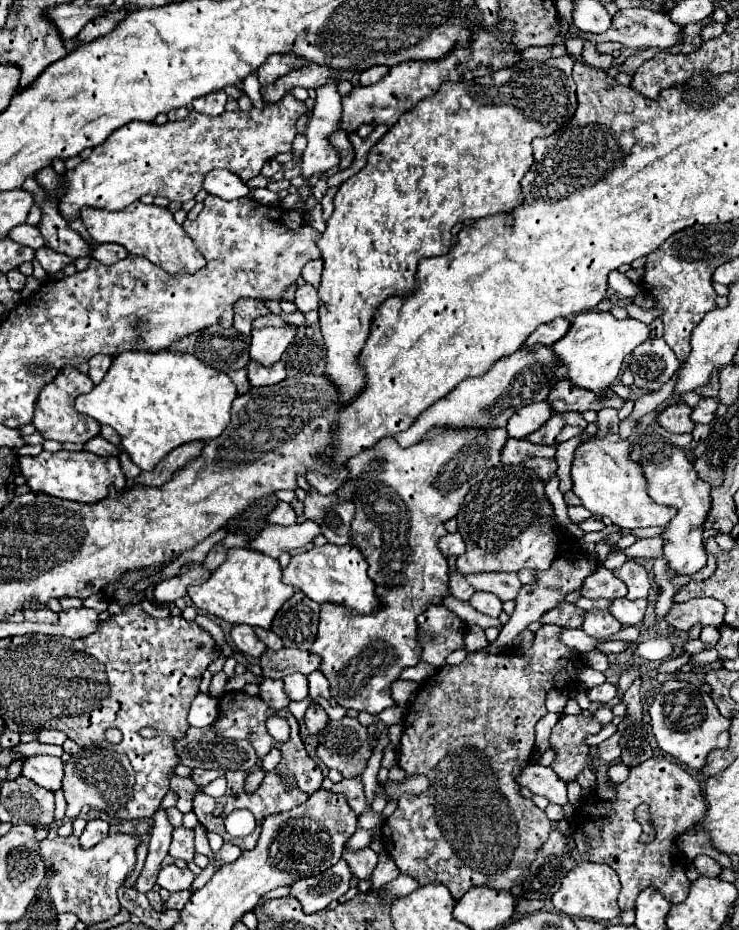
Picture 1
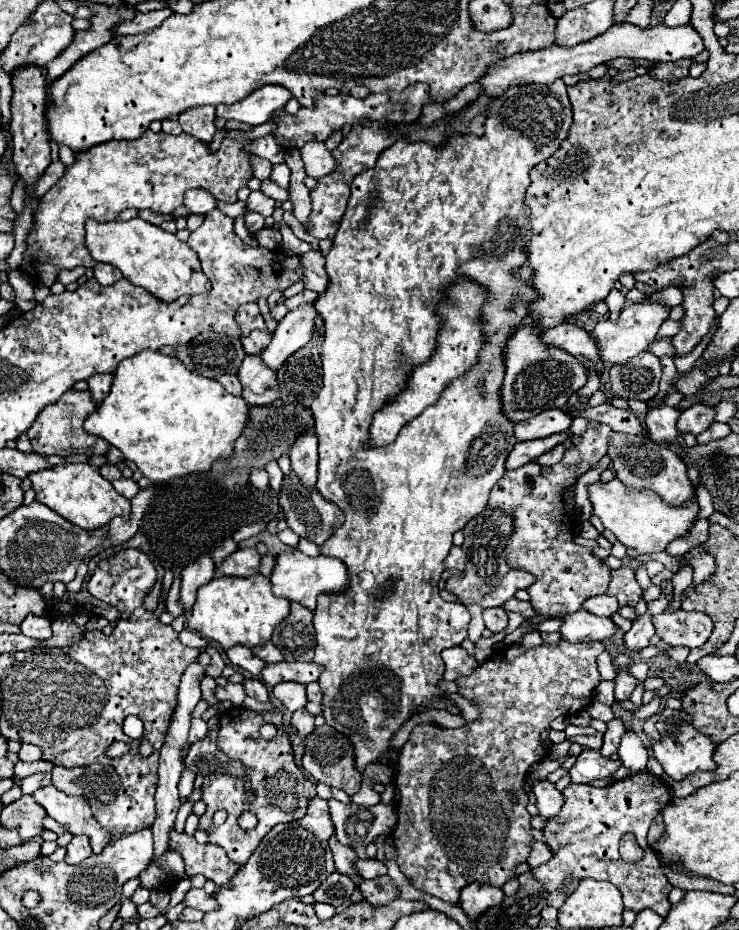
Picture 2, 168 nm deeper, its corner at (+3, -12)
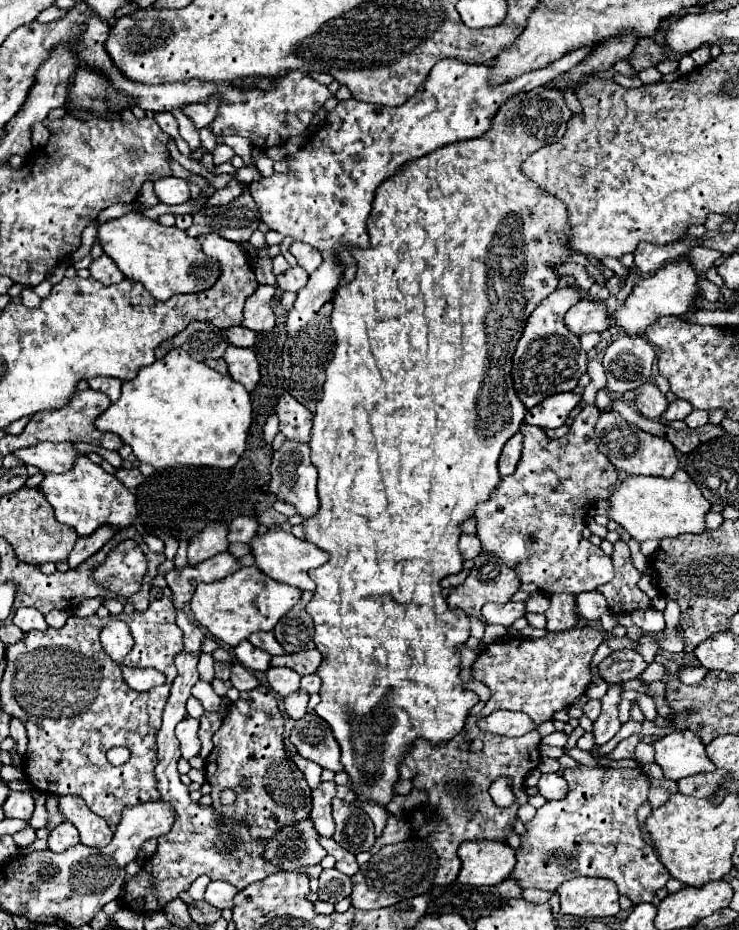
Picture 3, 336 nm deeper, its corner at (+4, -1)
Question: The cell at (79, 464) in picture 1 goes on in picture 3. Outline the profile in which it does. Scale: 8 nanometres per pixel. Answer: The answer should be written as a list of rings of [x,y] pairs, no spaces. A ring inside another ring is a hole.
[[[79,455],[73,463],[73,469],[65,473],[45,475],[43,483],[39,485],[39,491],[53,505],[55,519],[63,525],[73,527],[81,537],[91,535],[101,525],[123,529],[131,525],[137,515],[135,495],[115,475],[107,473],[101,465],[89,461],[87,455]]]

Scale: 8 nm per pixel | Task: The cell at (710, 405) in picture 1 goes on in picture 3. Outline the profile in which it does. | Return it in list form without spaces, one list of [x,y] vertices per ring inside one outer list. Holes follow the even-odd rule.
[[[677,399],[669,405],[669,409],[663,413],[663,419],[675,421],[675,419],[687,419],[687,415],[693,411],[693,405],[685,399]]]

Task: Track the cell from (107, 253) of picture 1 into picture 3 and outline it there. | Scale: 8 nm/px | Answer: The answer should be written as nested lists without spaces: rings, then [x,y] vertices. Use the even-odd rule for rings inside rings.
[[[101,255],[99,259],[95,259],[89,267],[91,271],[91,277],[95,277],[97,281],[101,281],[103,285],[113,285],[113,283],[119,283],[125,275],[121,273],[121,269],[113,263],[111,257],[107,255]]]

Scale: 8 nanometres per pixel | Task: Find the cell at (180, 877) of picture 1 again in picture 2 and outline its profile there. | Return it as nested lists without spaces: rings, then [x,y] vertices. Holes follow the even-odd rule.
[[[192,888],[192,890],[186,894],[184,904],[186,904],[186,906],[192,906],[192,908],[198,908],[198,910],[202,910],[202,912],[212,912],[212,910],[218,908],[218,902],[216,902],[214,894],[206,894],[202,888],[198,888],[198,890]]]

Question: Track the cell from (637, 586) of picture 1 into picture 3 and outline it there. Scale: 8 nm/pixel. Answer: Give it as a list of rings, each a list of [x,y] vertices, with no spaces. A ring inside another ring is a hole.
[[[617,541],[611,559],[615,567],[615,577],[609,583],[601,585],[601,589],[597,589],[599,593],[605,595],[609,609],[621,615],[621,613],[633,613],[635,609],[651,607],[651,599],[637,587],[641,573],[635,569],[631,561],[627,543]]]

